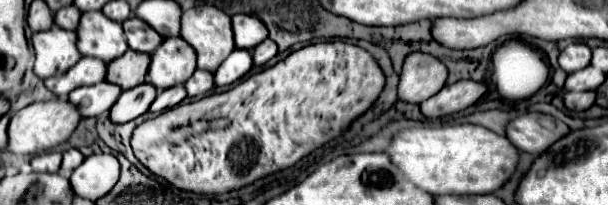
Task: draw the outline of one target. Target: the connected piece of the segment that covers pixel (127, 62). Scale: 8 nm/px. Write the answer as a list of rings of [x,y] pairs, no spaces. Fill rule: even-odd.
[[[127,50],[127,54],[123,54],[123,58],[115,58],[115,62],[107,64],[107,82],[117,84],[123,90],[139,86],[145,82],[149,62],[151,62],[149,54],[139,54],[135,50]]]

